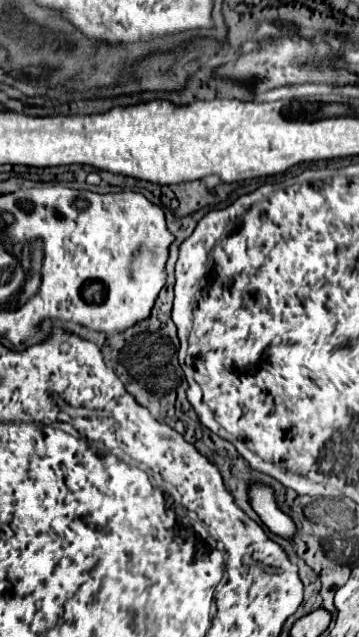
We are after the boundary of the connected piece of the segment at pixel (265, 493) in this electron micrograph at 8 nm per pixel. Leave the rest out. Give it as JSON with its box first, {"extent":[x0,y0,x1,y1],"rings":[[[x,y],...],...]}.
{"extent":[248,483,296,541],"rings":[[[252,483],[248,495],[250,495],[252,509],[258,513],[262,523],[274,535],[280,535],[288,541],[292,541],[296,537],[296,523],[292,521],[292,517],[288,517],[284,511],[280,511],[280,507],[276,505],[272,487],[268,487],[264,483]]]}

